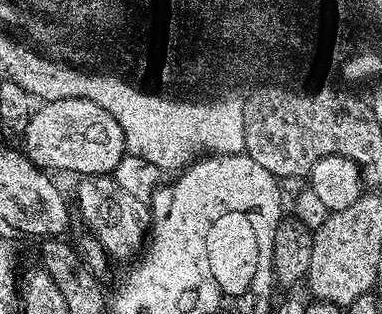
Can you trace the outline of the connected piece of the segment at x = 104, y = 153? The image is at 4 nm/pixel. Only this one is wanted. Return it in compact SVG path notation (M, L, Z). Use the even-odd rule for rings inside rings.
M76 97L49 101L40 106L31 114L35 150L30 150L29 156L43 169L68 169L78 175L111 175L116 172L115 168L118 170L124 164L123 157L127 153L125 134L121 123L108 109L89 99Z

